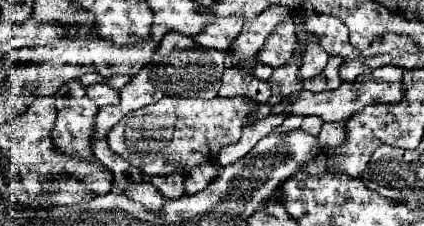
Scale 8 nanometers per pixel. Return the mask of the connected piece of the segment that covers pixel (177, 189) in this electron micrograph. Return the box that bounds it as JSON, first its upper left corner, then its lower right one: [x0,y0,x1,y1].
[152,172,186,198]

